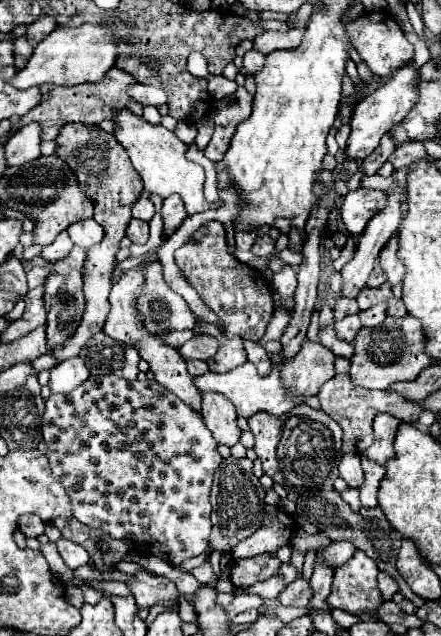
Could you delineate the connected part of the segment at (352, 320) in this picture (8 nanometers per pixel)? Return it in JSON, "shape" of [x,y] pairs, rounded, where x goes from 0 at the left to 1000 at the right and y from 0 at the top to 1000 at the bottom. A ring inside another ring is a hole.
{"shape":[[[785,495],[780,502],[762,505],[757,514],[766,517],[766,530],[785,530],[785,536],[803,536],[803,530],[807,530],[812,517],[821,514],[821,508],[816,508],[812,495]]]}

